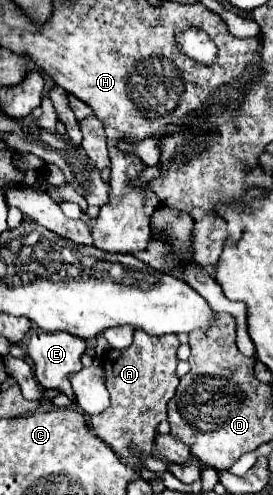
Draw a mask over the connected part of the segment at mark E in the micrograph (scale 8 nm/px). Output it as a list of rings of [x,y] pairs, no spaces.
[[[34,330],[26,350],[34,362],[36,380],[44,388],[60,388],[64,394],[74,398],[68,374],[82,368],[80,356],[86,352],[86,340],[64,332]]]

